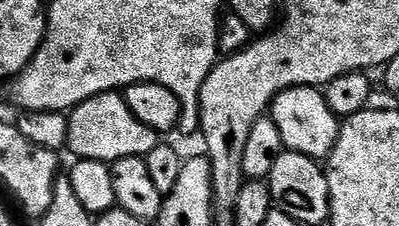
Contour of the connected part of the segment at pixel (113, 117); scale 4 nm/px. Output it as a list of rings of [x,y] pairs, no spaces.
[[[105,92],[78,104],[69,113],[68,148],[79,160],[104,160],[113,162],[129,156],[147,156],[160,142],[159,133],[144,126],[128,110],[125,95]]]

